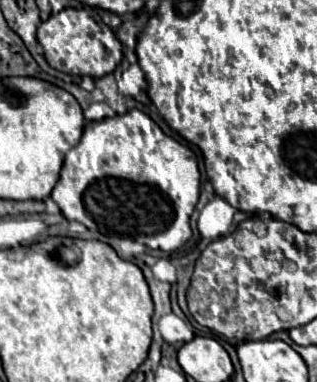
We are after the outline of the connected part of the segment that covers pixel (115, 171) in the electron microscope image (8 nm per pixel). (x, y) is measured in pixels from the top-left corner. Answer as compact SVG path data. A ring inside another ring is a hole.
M130 110L122 116L86 124L82 140L64 154L60 180L50 196L68 220L76 220L92 232L118 232L120 236L130 236L144 246L174 252L192 236L190 214L200 196L198 156L192 148L166 136L150 116L140 110Z

